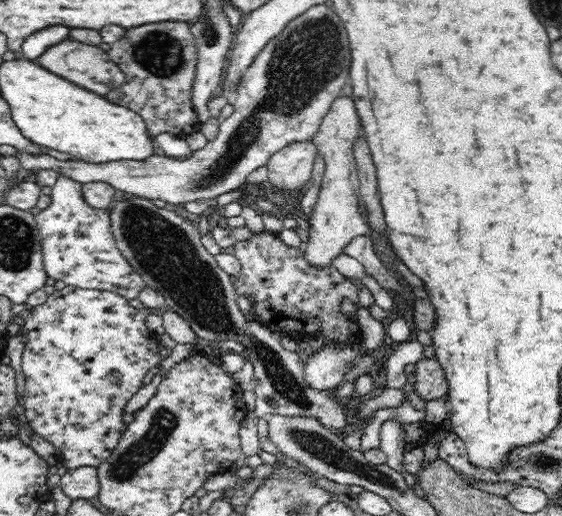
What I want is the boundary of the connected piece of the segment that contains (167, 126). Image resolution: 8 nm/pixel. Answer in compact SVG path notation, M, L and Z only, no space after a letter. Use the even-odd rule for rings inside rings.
M163 21L126 29L125 36L109 48L108 56L125 73L125 78L123 86L111 90L105 98L141 115L147 125L147 136L151 135L153 140L162 132L183 137L199 130L199 117L191 101L191 88L196 75L196 62L199 59L195 42L196 39L186 22Z

